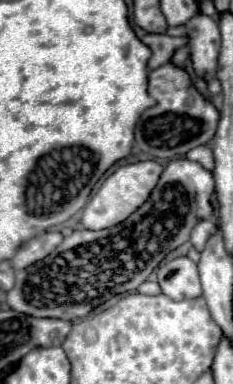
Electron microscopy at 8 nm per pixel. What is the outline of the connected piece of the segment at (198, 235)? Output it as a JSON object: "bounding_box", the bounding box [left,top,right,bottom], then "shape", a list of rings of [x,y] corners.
{"bounding_box":[191,218,217,252],"shape":[[[211,218],[201,220],[201,222],[193,228],[193,232],[191,232],[191,244],[193,244],[193,248],[195,248],[197,252],[201,252],[201,250],[205,248],[205,242],[207,242],[213,234],[217,234],[217,224],[215,224]]]}

